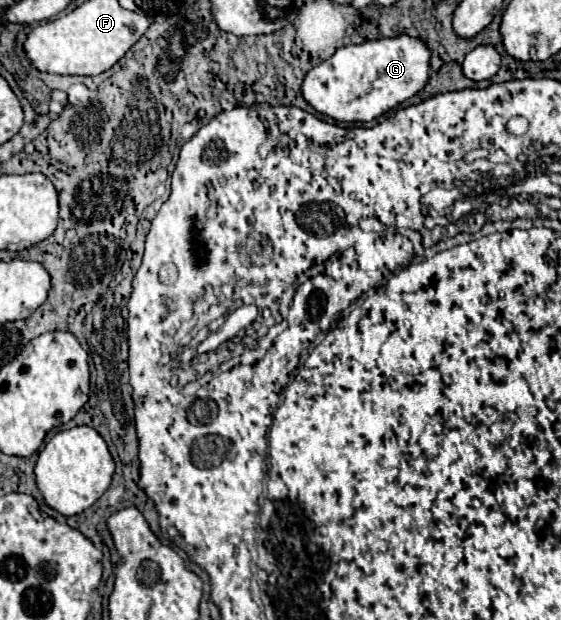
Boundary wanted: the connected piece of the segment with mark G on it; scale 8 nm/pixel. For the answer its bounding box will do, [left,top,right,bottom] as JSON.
[302,34,430,122]

